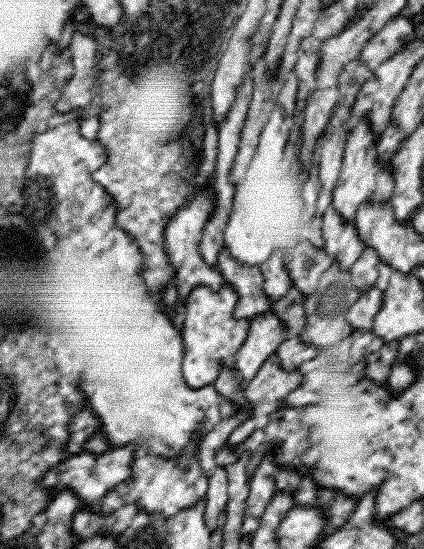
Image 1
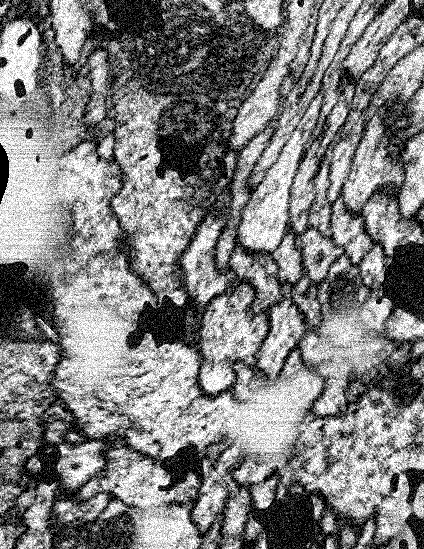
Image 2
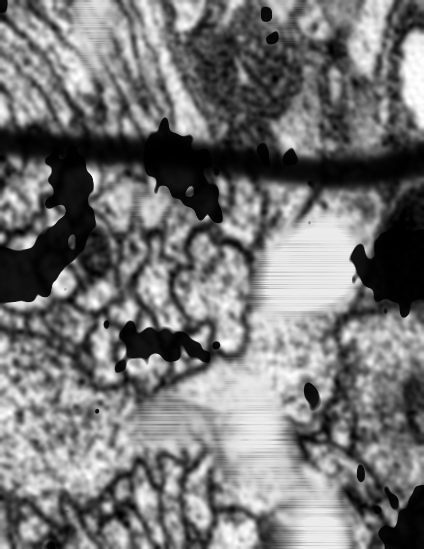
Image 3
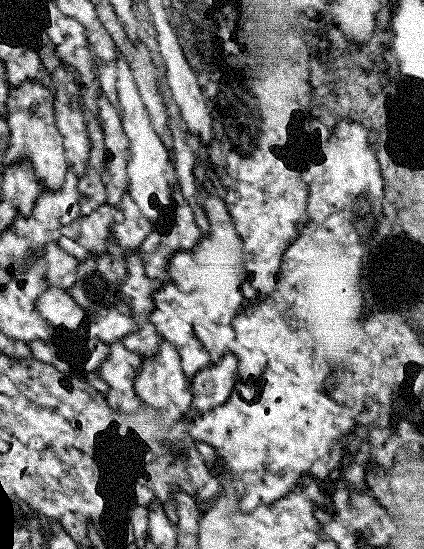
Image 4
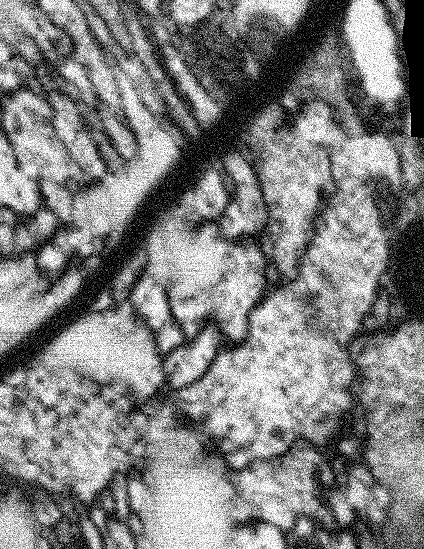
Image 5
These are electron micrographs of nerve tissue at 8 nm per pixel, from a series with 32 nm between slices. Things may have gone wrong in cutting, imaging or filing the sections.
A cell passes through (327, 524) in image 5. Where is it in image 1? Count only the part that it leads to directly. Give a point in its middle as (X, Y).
(155, 484)

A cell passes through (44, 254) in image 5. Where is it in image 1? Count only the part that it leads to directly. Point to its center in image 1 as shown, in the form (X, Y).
(397, 244)

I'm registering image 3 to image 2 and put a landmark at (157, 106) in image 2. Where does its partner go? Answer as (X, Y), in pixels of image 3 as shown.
(275, 126)

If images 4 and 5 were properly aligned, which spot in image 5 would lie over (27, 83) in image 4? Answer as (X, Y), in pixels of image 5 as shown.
(23, 97)

